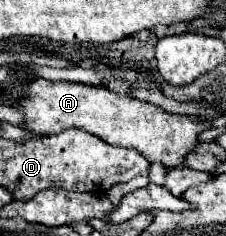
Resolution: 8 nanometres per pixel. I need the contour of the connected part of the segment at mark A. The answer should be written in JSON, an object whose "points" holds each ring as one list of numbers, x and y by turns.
{"points":[[35,79,29,85,27,97,17,107,25,113,25,129,31,129,39,135,55,135,69,127,85,129,103,141,109,141,109,145,137,149,149,163,163,163,165,167,183,165,183,157,197,143,197,133,207,129,203,123,193,123,185,115,171,115,147,101,121,97,105,87,69,81]]}

